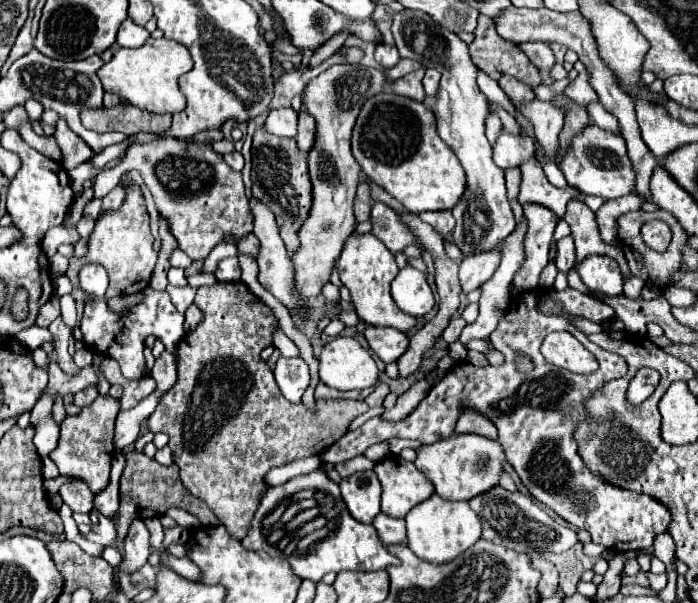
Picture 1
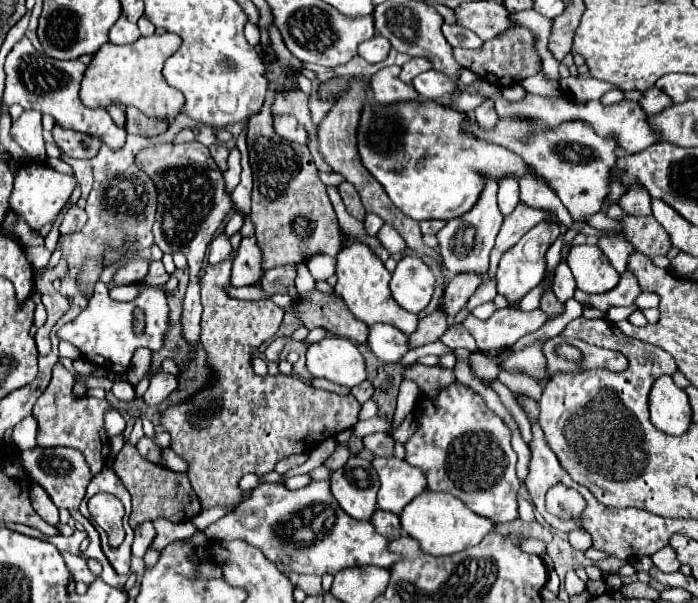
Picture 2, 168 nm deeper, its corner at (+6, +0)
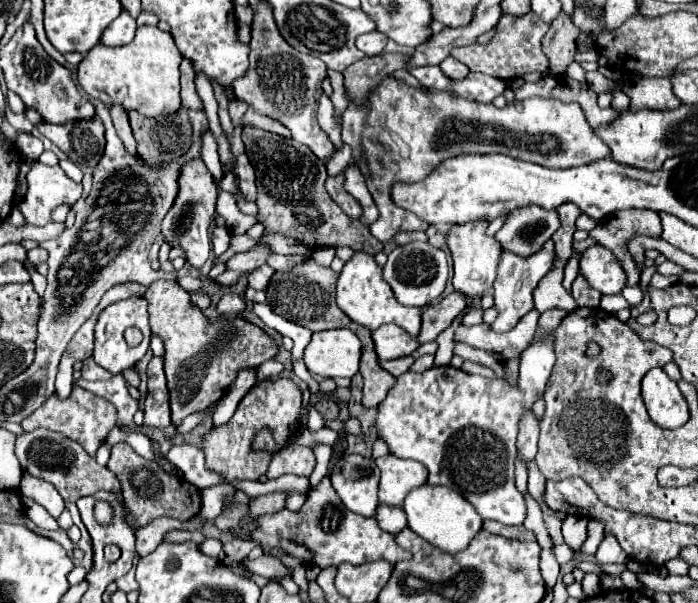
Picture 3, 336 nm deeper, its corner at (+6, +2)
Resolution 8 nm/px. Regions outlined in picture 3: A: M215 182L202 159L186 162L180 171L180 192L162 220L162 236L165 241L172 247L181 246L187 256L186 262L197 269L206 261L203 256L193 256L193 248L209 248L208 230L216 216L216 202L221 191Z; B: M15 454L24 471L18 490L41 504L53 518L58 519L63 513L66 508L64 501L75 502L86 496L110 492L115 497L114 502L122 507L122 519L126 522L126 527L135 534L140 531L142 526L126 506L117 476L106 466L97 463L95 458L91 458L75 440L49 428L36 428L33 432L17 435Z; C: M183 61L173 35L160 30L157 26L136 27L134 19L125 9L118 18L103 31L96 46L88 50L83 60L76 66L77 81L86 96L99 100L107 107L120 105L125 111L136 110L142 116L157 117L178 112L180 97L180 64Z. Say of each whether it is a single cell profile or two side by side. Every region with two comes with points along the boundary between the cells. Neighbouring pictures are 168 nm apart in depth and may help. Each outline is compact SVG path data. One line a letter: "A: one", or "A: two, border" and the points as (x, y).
A: one
B: two, border (24, 473), (30, 473), (35, 477), (48, 481), (58, 491), (63, 501)
C: two, border (136, 27), (132, 39), (127, 43), (115, 46), (99, 43)

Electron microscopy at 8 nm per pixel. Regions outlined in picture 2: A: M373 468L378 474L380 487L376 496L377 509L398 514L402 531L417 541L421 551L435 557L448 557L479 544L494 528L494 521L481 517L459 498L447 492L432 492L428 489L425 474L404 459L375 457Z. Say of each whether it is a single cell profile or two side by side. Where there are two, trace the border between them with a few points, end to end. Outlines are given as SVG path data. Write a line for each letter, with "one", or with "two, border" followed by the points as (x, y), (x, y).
A: two, border (428, 489), (421, 491), (399, 514)

